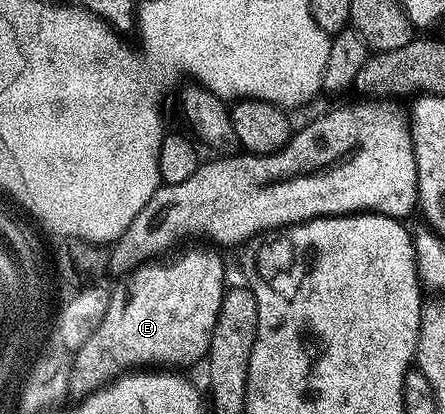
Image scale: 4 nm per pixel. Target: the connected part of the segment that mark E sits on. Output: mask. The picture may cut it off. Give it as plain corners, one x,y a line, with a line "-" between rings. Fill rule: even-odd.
187,252
172,264
148,262
126,273
120,279
123,281
111,288
109,311
101,326
97,326
85,346
75,351
68,382
70,395
75,398
90,396
132,370
183,370
186,364
202,361
210,350
225,291
223,260
218,256
220,253
215,252

